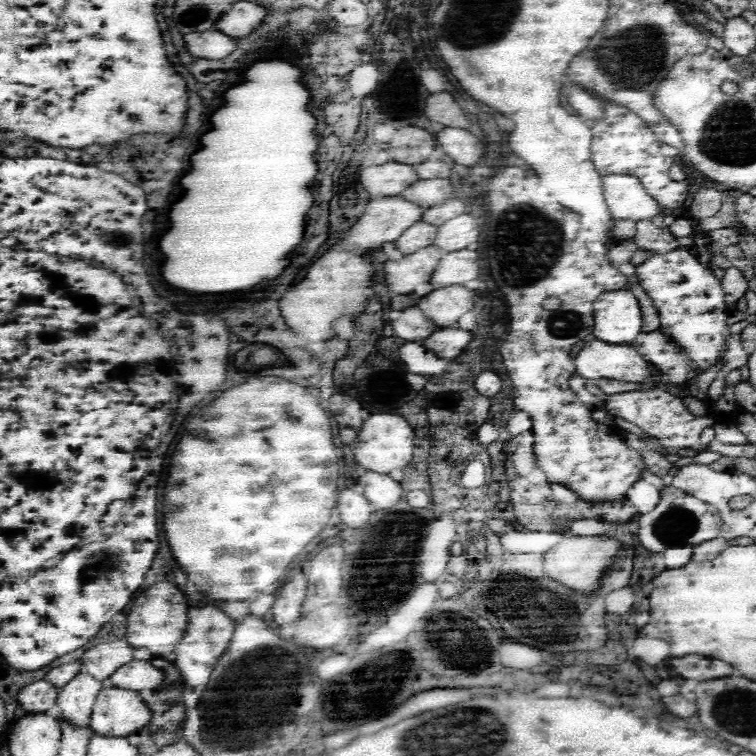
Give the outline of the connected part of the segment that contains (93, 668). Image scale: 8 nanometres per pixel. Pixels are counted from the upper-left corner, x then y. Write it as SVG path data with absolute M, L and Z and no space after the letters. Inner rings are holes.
M110 640L92 646L94 648L86 650L82 656L82 670L88 670L100 682L110 678L120 666L132 662L132 646L124 640Z

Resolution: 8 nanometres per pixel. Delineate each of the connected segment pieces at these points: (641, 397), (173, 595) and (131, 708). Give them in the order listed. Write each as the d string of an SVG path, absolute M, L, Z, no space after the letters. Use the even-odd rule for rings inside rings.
M664 390L624 392L624 394L616 394L616 396L608 396L608 400L604 404L606 404L606 408L608 408L608 412L612 416L622 418L626 422L632 422L638 428L642 428L646 434L656 436L668 452L678 452L680 448L698 450L700 448L702 430L716 424L714 416L710 412L706 412L702 416L694 414L690 410L690 406L684 402L684 398L672 396L672 394L664 392Z
M158 582L152 588L148 588L146 592L142 592L136 600L134 606L130 608L128 614L128 624L126 624L126 640L136 648L146 648L154 654L170 654L176 644L180 642L180 638L184 636L184 630L188 626L188 600L184 596L184 592L172 584L172 582ZM158 602L166 606L166 612L158 614ZM164 616L164 618L162 618Z
M110 688L98 694L88 728L96 732L96 736L126 738L134 732L140 734L148 722L150 710L134 690Z

